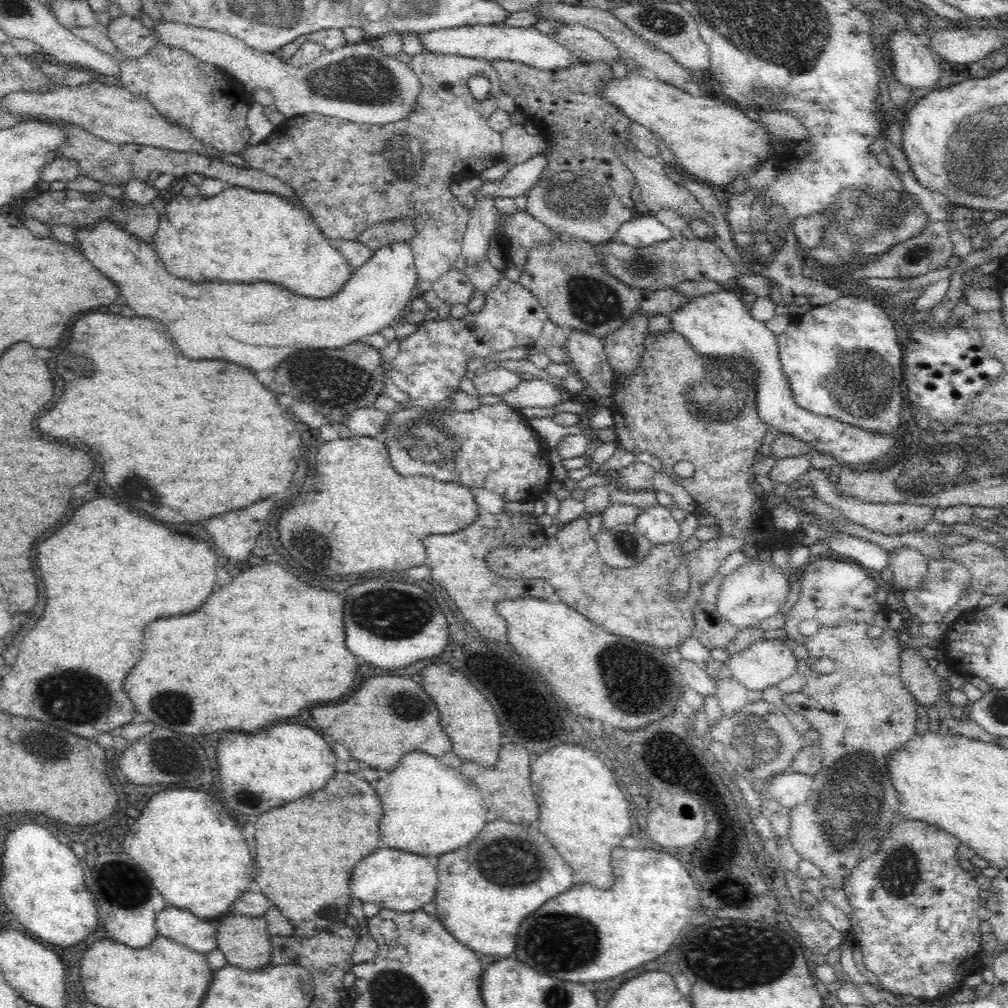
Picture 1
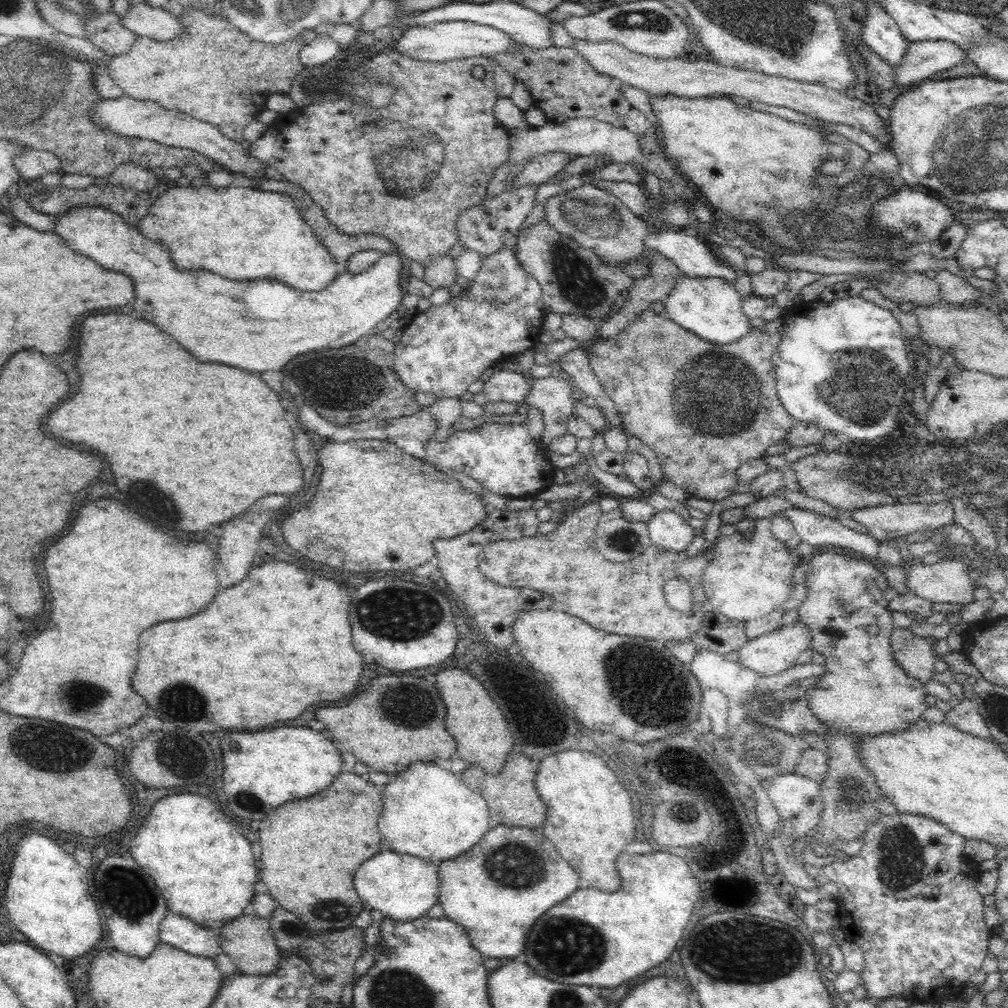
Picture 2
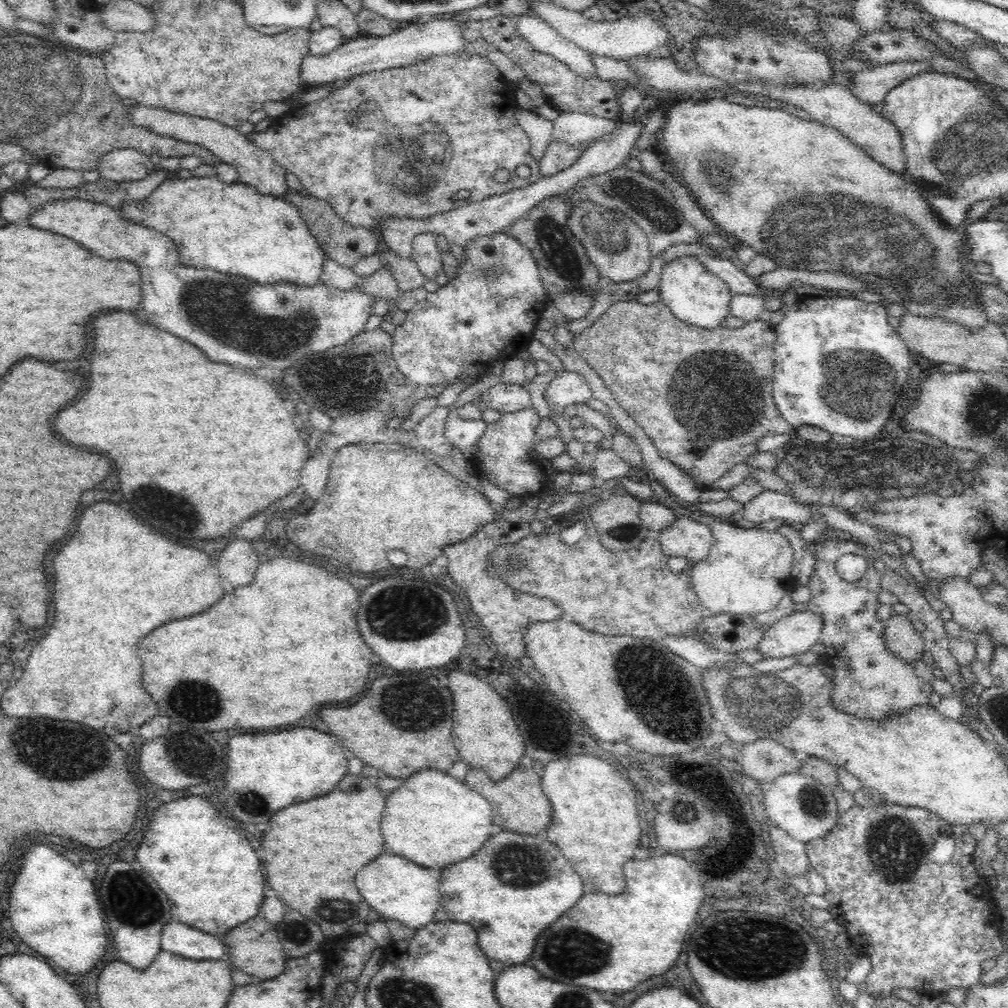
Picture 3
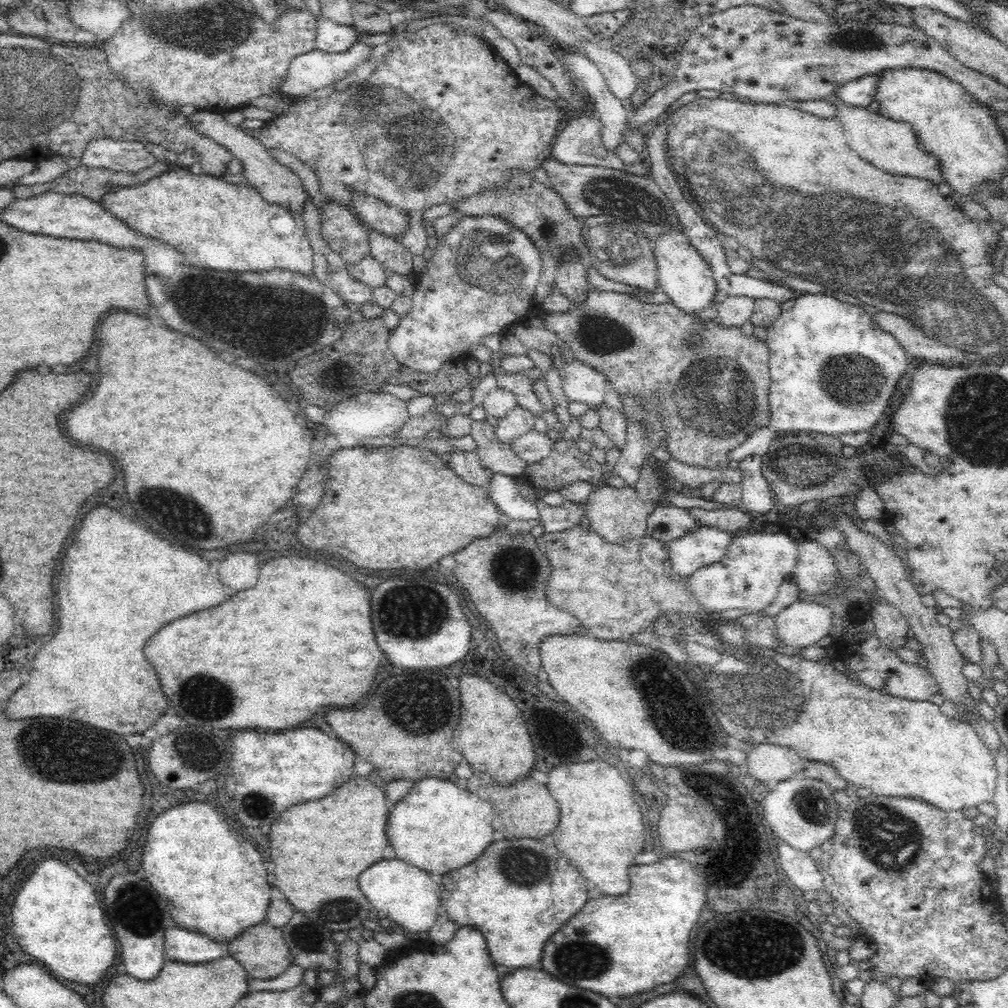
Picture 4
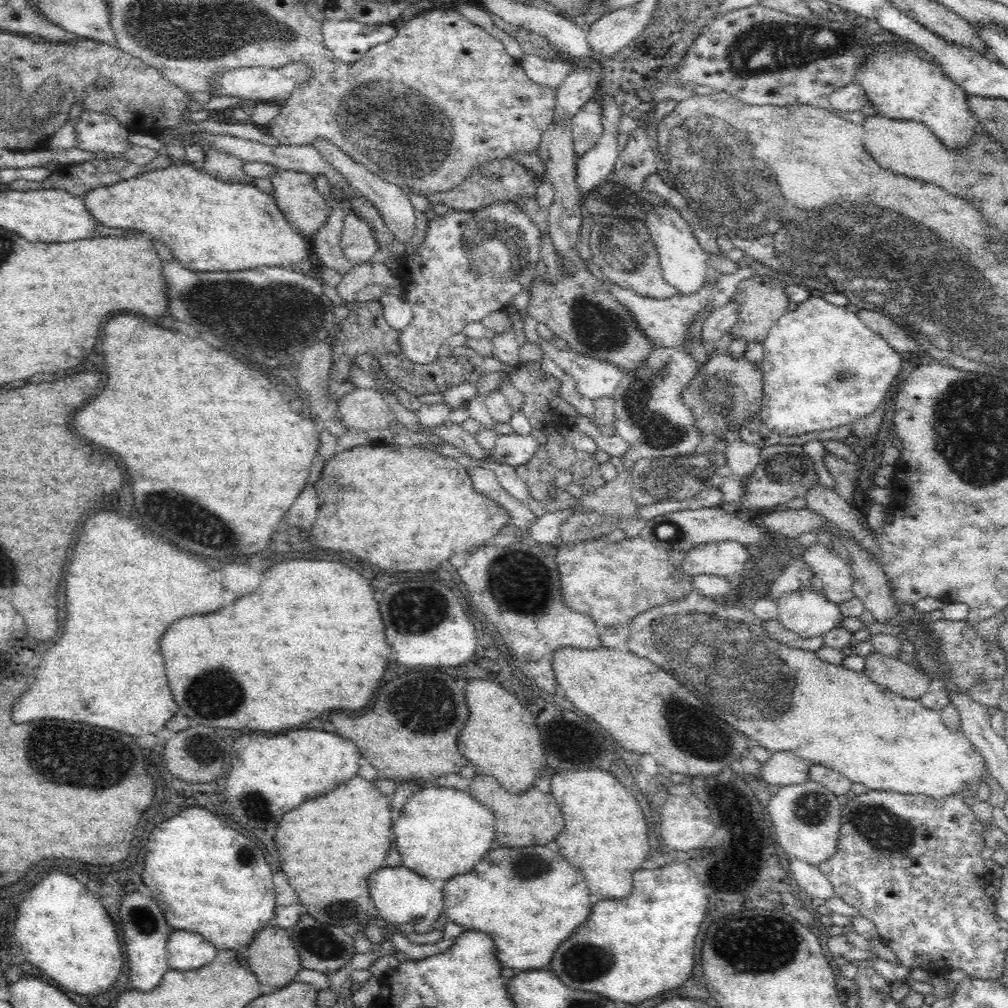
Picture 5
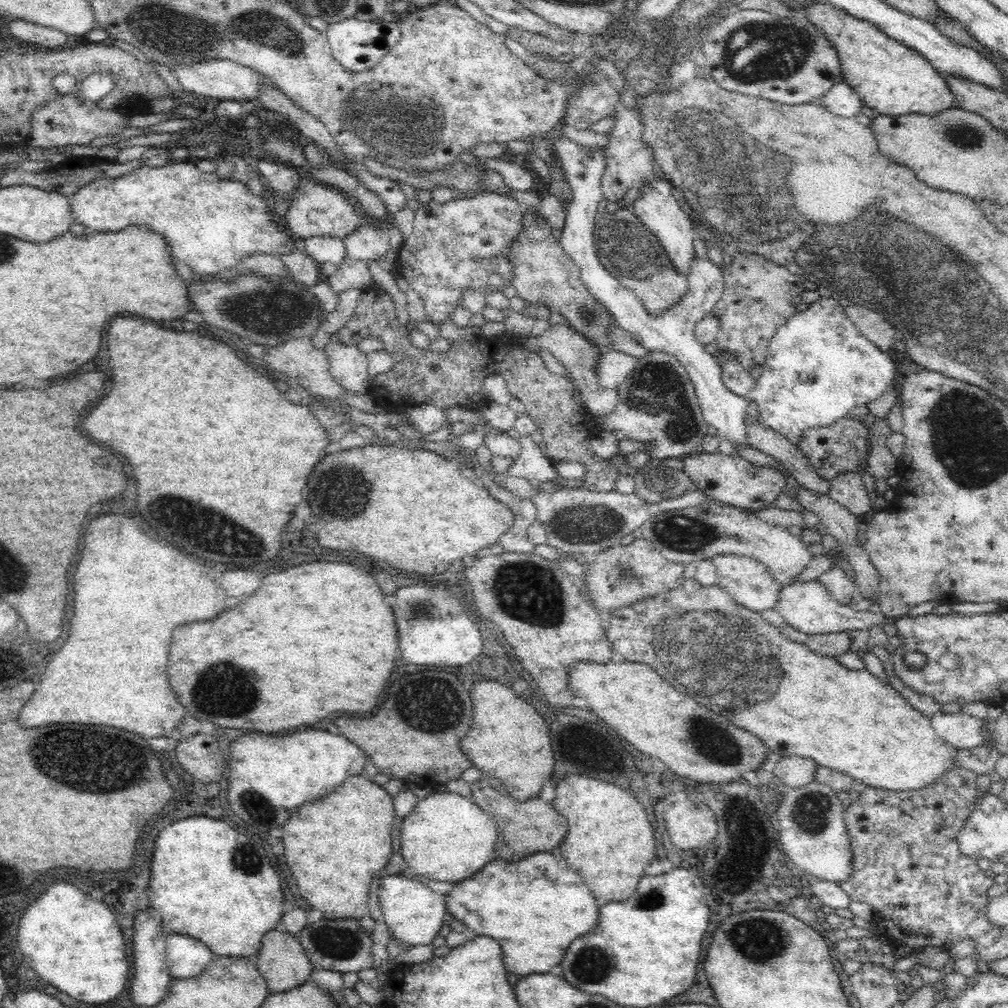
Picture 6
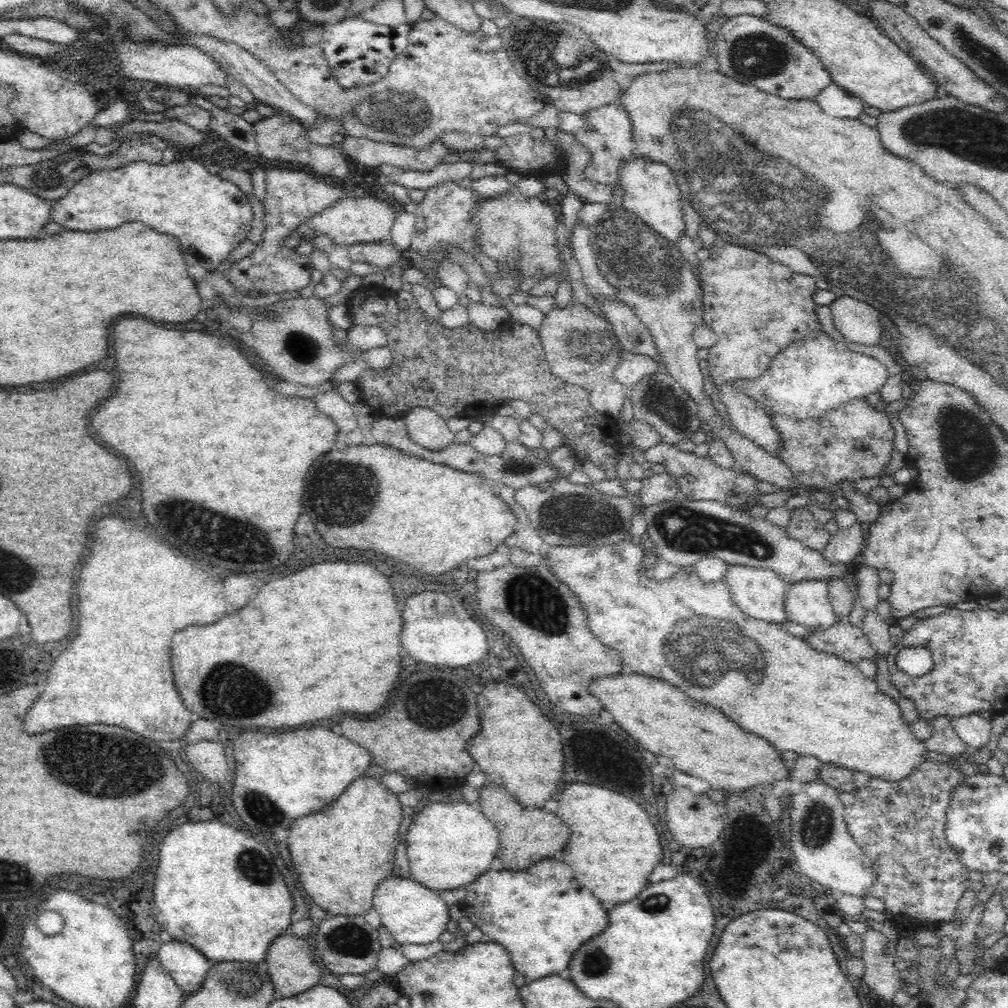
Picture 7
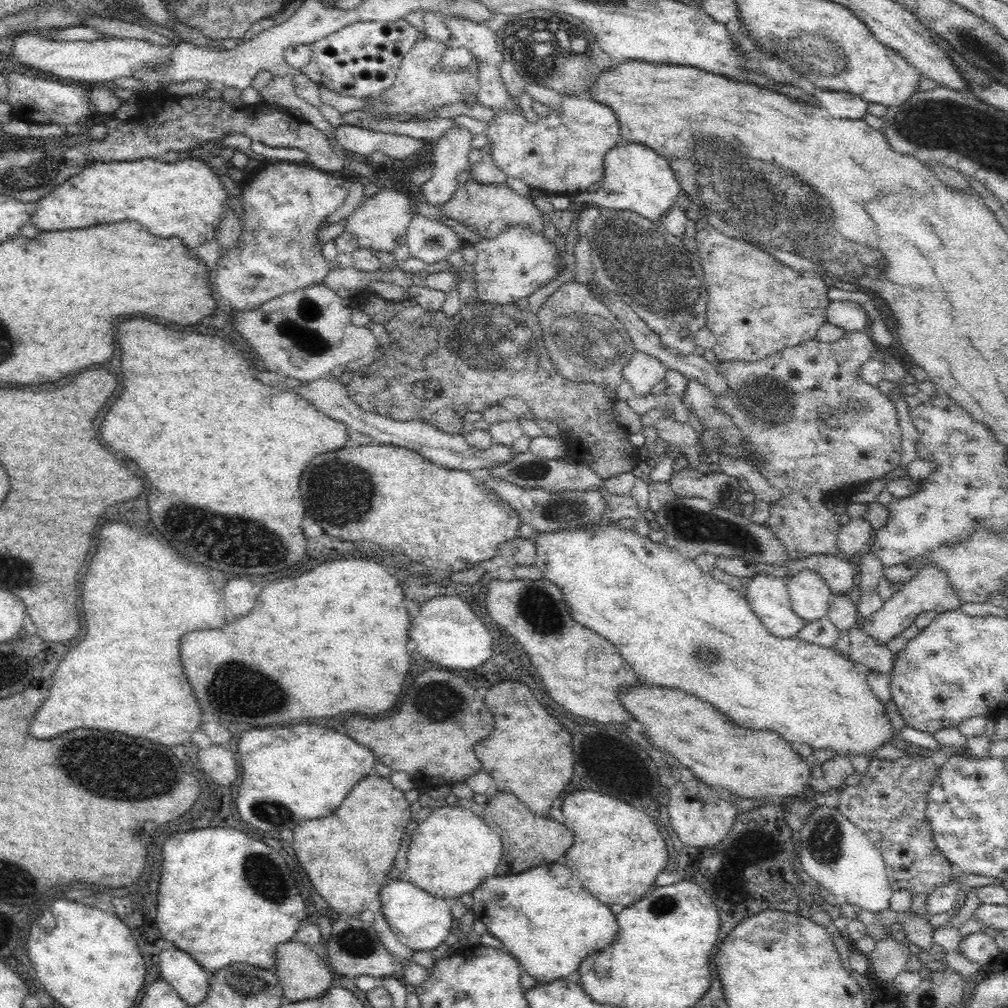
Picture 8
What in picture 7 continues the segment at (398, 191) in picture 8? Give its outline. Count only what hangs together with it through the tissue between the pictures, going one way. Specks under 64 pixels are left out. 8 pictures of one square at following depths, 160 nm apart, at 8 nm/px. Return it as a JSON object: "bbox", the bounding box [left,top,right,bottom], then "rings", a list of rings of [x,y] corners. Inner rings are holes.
{"bbox":[302,195,398,247],"rings":[[[367,195],[357,198],[343,197],[331,206],[325,207],[325,210],[306,218],[302,223],[310,228],[313,236],[324,234],[330,237],[332,242],[343,244],[346,247],[354,244],[354,242],[391,240],[392,222],[394,222],[394,216],[398,212],[398,208],[395,208],[396,205],[397,203],[391,199],[384,202],[384,200],[371,198]]]}

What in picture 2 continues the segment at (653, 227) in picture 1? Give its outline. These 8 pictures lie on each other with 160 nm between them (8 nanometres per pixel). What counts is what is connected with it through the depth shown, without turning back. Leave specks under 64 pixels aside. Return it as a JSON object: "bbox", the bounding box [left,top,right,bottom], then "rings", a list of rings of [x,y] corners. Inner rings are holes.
{"bbox":[643,229,740,284],"rings":[[[686,229],[649,233],[643,244],[645,252],[658,252],[673,260],[686,277],[719,277],[734,284],[740,275],[715,256],[708,242],[700,242]]]}

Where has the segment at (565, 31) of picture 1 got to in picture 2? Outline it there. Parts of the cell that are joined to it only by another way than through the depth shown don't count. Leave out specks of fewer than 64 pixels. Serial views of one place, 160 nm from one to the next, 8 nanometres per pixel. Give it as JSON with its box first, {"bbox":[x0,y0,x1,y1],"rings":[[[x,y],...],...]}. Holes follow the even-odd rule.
{"bbox":[572,38,891,142],"rings":[[[573,38],[572,50],[598,72],[620,79],[623,83],[645,90],[647,94],[675,94],[684,98],[740,96],[750,102],[762,102],[774,106],[785,106],[812,118],[846,124],[875,136],[881,142],[891,142],[882,119],[876,115],[875,105],[849,97],[818,83],[790,80],[786,77],[725,67],[710,60],[657,59],[636,54],[616,42],[592,42]]]}

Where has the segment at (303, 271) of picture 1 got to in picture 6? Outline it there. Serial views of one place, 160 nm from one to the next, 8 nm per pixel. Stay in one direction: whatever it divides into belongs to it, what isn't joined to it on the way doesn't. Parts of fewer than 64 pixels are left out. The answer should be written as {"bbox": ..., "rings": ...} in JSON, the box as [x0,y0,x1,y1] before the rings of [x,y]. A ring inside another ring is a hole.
{"bbox":[70,158,300,277],"rings":[[[181,158],[173,159],[168,164],[159,166],[158,168],[141,166],[139,169],[134,169],[131,173],[125,174],[120,178],[94,179],[86,186],[80,187],[78,192],[75,192],[72,195],[70,198],[70,207],[72,207],[72,214],[75,218],[76,224],[84,224],[84,226],[88,227],[88,230],[93,232],[119,232],[127,229],[127,227],[131,225],[146,226],[149,230],[161,234],[161,236],[164,237],[166,244],[170,246],[170,254],[172,254],[172,256],[176,256],[178,261],[184,262],[184,264],[190,268],[190,271],[205,277],[207,275],[215,275],[219,272],[224,272],[224,270],[228,270],[229,268],[234,268],[234,266],[240,264],[240,260],[244,260],[244,257],[256,253],[280,256],[283,254],[290,254],[300,248],[300,240],[296,239],[286,230],[275,214],[271,214],[267,211],[267,209],[273,209],[268,195],[260,196],[254,194],[243,182],[218,178],[214,173],[200,171],[194,163],[185,163]]]}

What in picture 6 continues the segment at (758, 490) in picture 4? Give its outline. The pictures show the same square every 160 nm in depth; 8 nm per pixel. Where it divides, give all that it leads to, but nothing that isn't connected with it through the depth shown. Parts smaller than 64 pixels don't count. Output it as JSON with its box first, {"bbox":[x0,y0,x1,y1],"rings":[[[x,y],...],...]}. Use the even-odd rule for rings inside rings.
{"bbox":[553,136,749,451],"rings":[[[565,136],[556,141],[553,148],[561,158],[564,175],[573,196],[566,210],[565,226],[559,243],[566,255],[580,269],[582,282],[588,287],[589,293],[610,311],[610,314],[615,318],[616,325],[626,330],[628,335],[638,344],[648,349],[649,352],[661,351],[674,355],[686,367],[695,386],[695,393],[704,420],[708,426],[716,429],[719,438],[728,439],[736,451],[738,446],[747,445],[747,434],[743,420],[749,400],[724,386],[720,363],[716,355],[708,353],[705,346],[696,341],[696,337],[694,337],[696,324],[711,314],[723,295],[726,285],[723,266],[716,266],[709,259],[702,260],[702,258],[696,257],[694,264],[692,264],[688,290],[682,295],[682,298],[676,300],[670,308],[662,310],[660,314],[650,314],[633,290],[622,286],[612,274],[606,271],[606,268],[599,262],[599,256],[595,251],[593,233],[598,214],[598,203],[603,200],[601,180],[606,168],[604,148],[579,144]]]}

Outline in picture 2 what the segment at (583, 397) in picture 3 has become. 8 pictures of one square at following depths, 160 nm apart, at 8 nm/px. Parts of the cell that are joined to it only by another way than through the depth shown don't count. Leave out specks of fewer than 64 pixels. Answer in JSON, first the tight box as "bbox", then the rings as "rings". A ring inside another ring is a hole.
{"bbox":[524,376,574,452],"rings":[[[550,376],[544,378],[536,378],[532,385],[529,386],[528,394],[524,398],[524,402],[539,410],[544,422],[544,430],[541,434],[539,444],[545,446],[545,450],[549,452],[549,444],[553,438],[562,436],[567,433],[568,419],[574,414],[572,411],[572,388],[559,376]]]}

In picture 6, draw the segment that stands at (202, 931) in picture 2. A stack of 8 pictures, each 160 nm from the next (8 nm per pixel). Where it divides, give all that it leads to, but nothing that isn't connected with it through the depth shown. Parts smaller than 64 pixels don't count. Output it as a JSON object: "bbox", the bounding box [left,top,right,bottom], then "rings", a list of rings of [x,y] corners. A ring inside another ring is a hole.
{"bbox":[166,932,215,978],"rings":[[[167,932],[166,962],[173,978],[194,978],[204,971],[215,956],[202,942],[184,934]]]}

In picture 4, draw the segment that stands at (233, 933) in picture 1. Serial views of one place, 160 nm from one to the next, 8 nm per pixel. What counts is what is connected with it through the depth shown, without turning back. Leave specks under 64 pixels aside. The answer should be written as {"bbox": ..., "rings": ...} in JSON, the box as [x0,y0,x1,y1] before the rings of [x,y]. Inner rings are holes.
{"bbox":[226,922,292,978],"rings":[[[260,922],[228,942],[226,954],[236,959],[254,978],[274,978],[291,965],[292,955],[279,927]]]}

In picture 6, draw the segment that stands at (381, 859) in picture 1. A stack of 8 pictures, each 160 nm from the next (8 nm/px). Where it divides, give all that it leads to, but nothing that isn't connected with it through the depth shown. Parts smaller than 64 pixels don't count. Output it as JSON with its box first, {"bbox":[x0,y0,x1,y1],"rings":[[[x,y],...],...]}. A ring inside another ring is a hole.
{"bbox":[377,873,448,946],"rings":[[[403,873],[380,879],[377,890],[379,909],[391,932],[392,938],[398,942],[406,942],[412,946],[432,942],[442,925],[448,921],[445,895],[436,893],[428,886],[406,877]]]}

